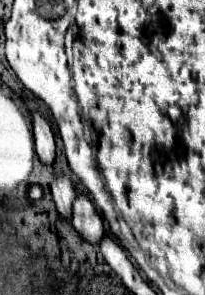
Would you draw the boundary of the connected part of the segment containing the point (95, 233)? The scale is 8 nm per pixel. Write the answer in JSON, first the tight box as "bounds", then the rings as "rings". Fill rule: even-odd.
{"bounds":[71,190,105,244],"rings":[[[77,190],[77,198],[73,200],[73,214],[71,214],[73,228],[91,244],[99,244],[99,240],[105,234],[103,220],[95,208],[95,204],[81,192]]]}

